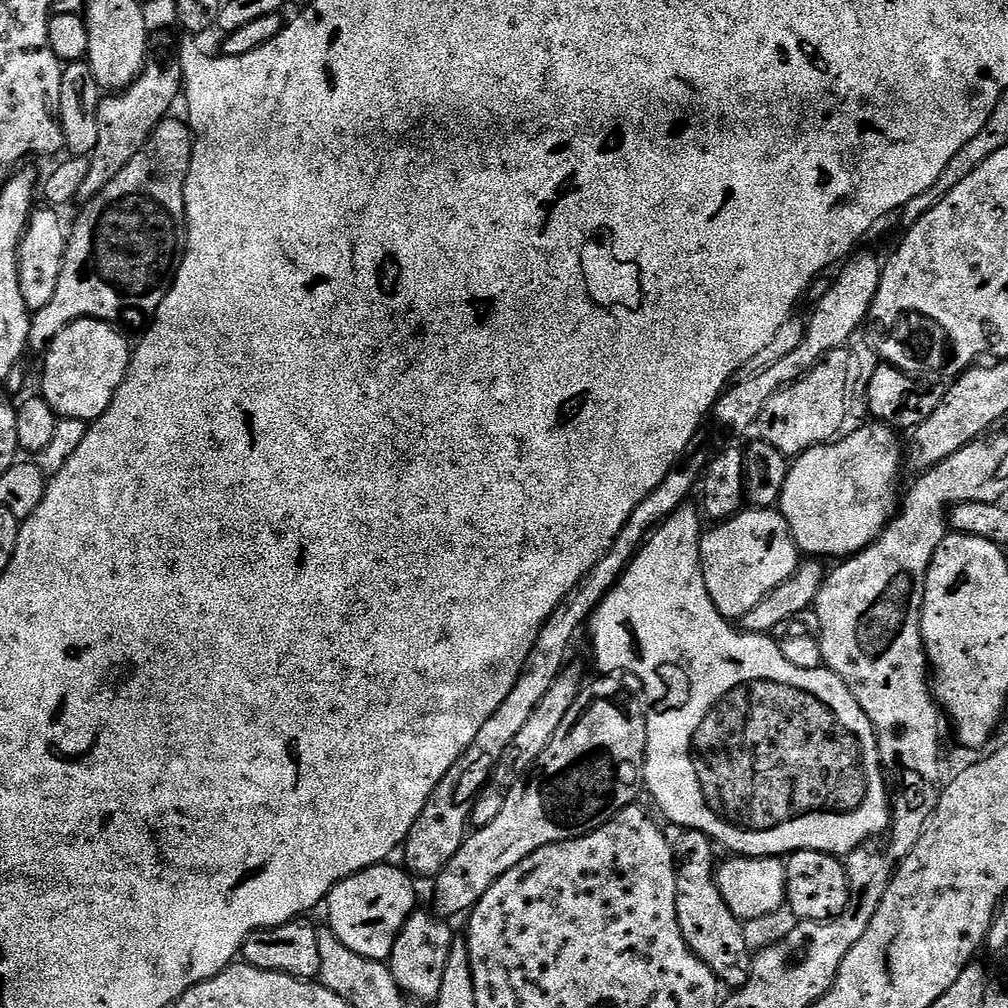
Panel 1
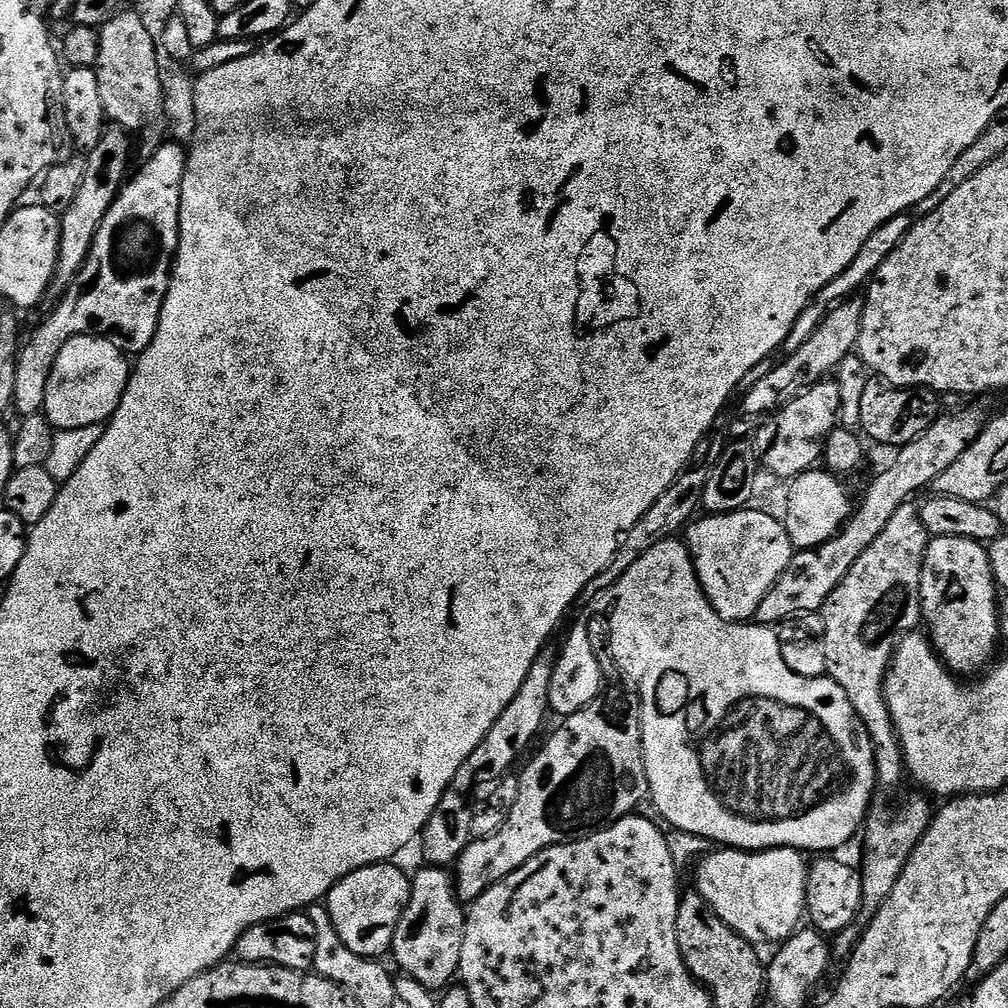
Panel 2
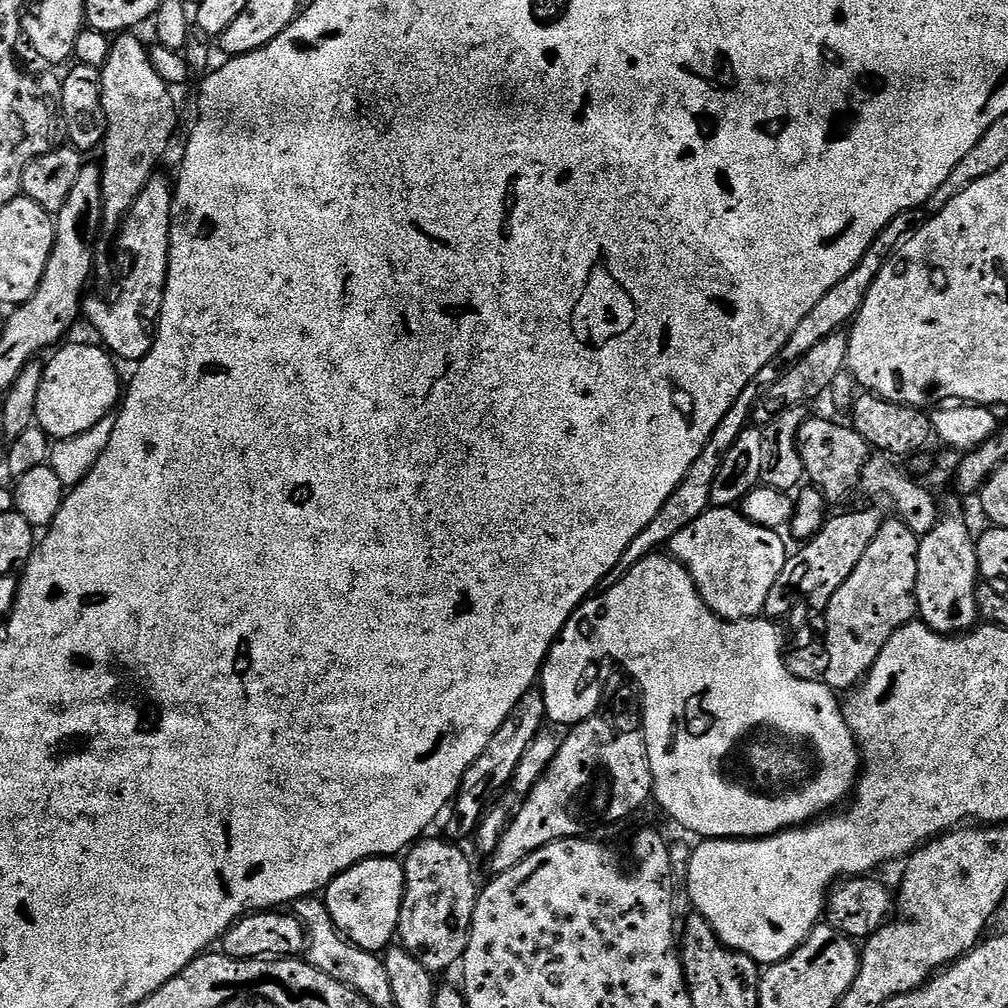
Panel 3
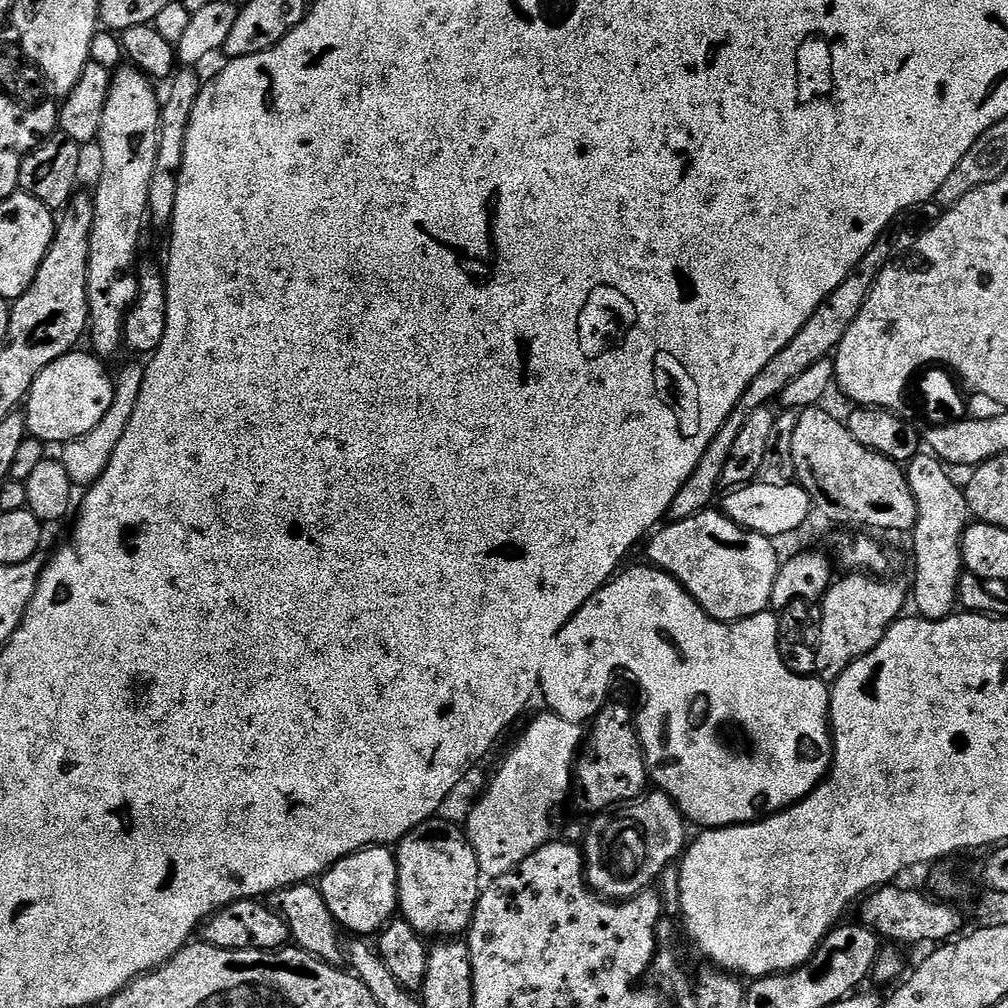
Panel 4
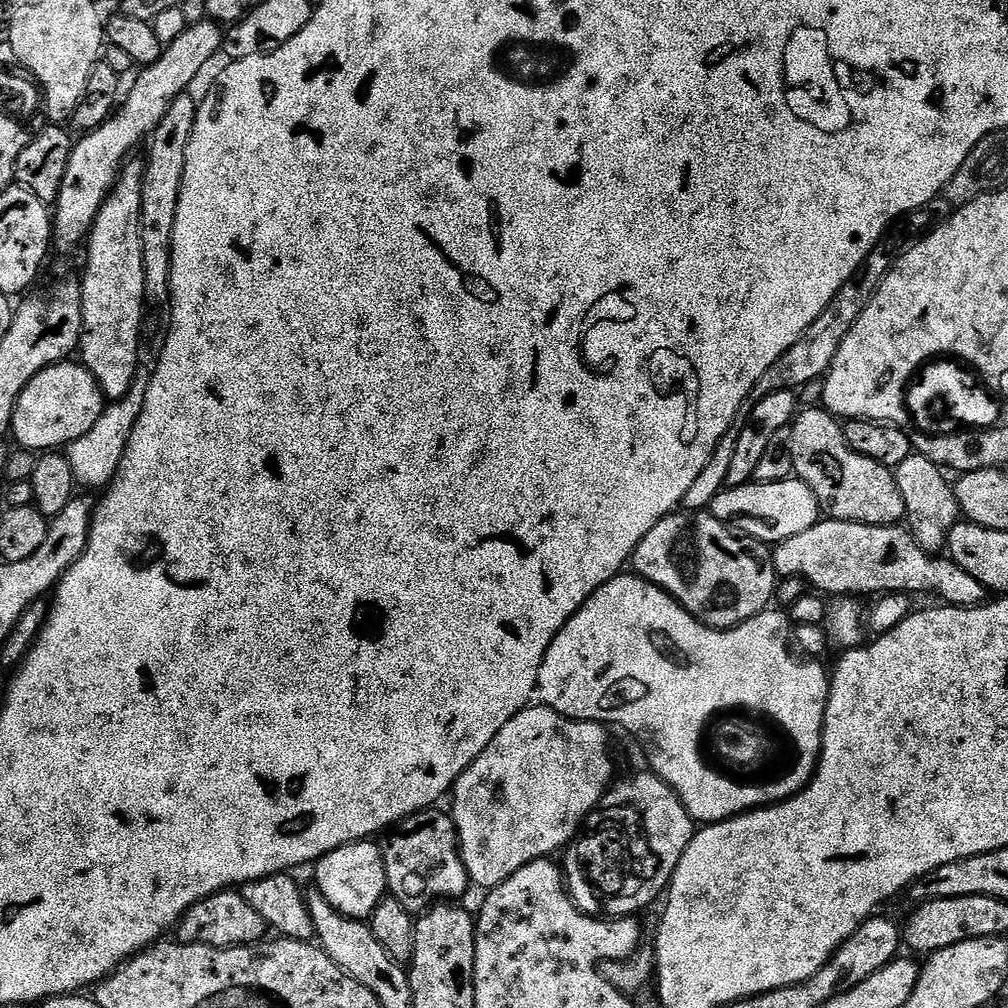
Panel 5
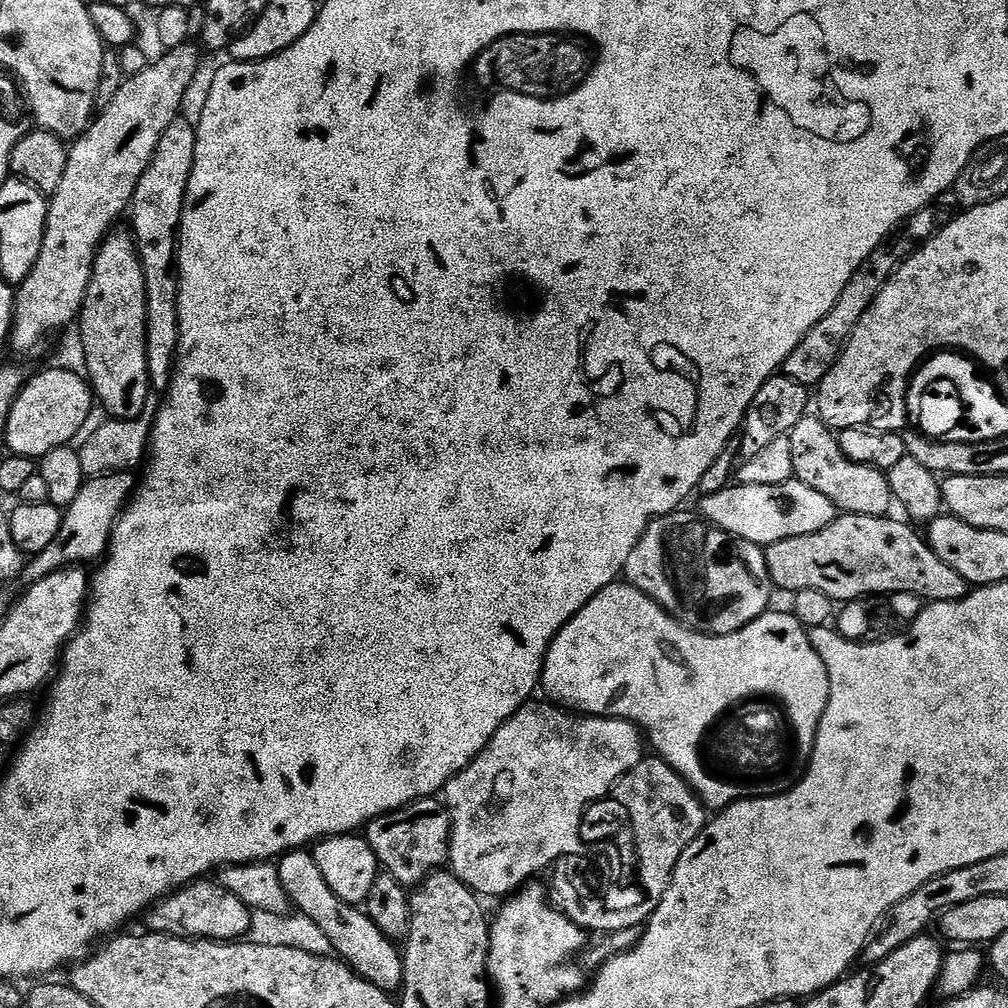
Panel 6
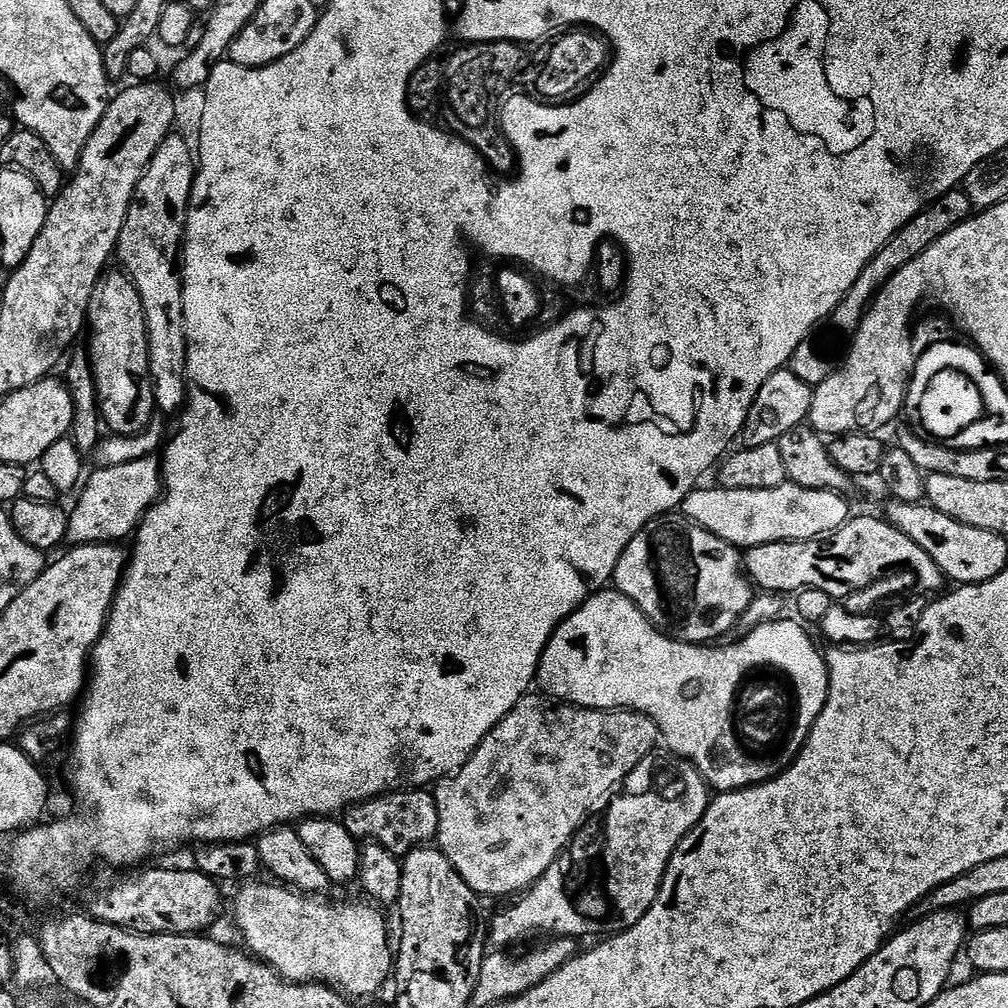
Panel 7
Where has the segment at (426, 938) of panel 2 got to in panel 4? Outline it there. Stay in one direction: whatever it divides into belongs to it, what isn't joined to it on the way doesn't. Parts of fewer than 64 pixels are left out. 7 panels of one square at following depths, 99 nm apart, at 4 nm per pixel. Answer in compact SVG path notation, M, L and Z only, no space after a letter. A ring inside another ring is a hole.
M433 818L420 824L395 845L396 898L399 915L414 926L418 935L456 938L467 933L472 915L476 913L482 877L465 829L440 819Z

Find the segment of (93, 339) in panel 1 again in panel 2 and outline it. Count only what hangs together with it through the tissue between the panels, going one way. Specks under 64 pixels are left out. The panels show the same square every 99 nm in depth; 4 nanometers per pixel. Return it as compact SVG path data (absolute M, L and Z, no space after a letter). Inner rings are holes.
M104 334L75 336L62 346L46 386L43 411L53 429L96 428L112 419L130 383L130 360L128 364L119 347L115 339Z

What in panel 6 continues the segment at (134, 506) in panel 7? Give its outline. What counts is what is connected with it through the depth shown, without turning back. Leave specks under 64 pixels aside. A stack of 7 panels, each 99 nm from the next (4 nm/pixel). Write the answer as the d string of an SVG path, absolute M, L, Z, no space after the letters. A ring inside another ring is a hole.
M115 472L105 476L94 476L85 479L82 490L78 490L78 498L70 502L70 506L63 509L64 517L62 526L58 526L58 538L46 546L38 555L31 557L24 565L22 580L25 585L35 584L36 581L46 578L55 572L61 572L64 568L74 568L77 566L88 566L91 560L99 561L108 549L108 542L112 539L112 531L118 522L121 512L123 512L128 501L132 499L132 494L136 490L138 483L137 477L132 472Z

